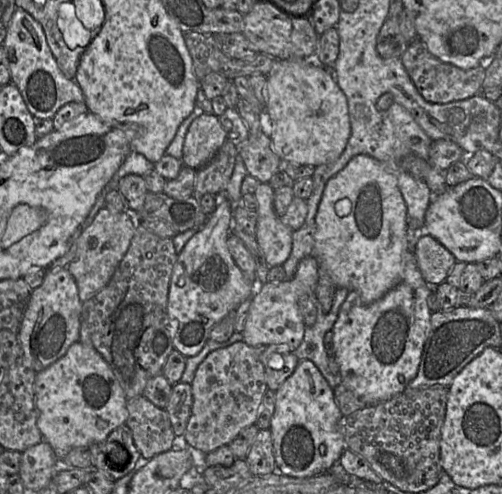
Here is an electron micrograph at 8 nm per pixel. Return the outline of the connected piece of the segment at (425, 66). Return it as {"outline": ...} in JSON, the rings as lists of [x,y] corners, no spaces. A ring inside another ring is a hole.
{"outline":[[[418,37],[409,44],[400,58],[418,92],[428,102],[444,104],[464,100],[483,91],[482,83],[486,74],[483,67],[464,70],[442,62],[428,51]]]}

